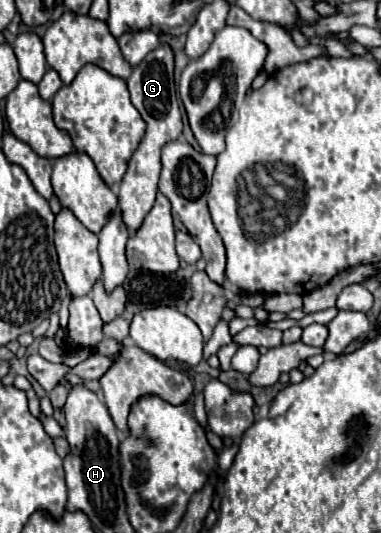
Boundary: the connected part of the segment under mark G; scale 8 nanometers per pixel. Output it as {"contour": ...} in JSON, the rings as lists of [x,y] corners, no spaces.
{"contour":[[[161,43],[157,49],[149,51],[149,55],[133,67],[131,77],[127,79],[127,87],[131,93],[131,101],[141,113],[141,117],[147,123],[145,137],[141,139],[139,147],[129,159],[127,173],[123,175],[121,189],[119,189],[119,207],[123,213],[125,225],[135,231],[139,229],[141,221],[149,213],[149,209],[155,203],[157,195],[157,183],[159,183],[159,171],[161,171],[161,147],[173,139],[177,139],[183,131],[181,111],[175,95],[175,83],[173,83],[173,49],[167,43]]]}

